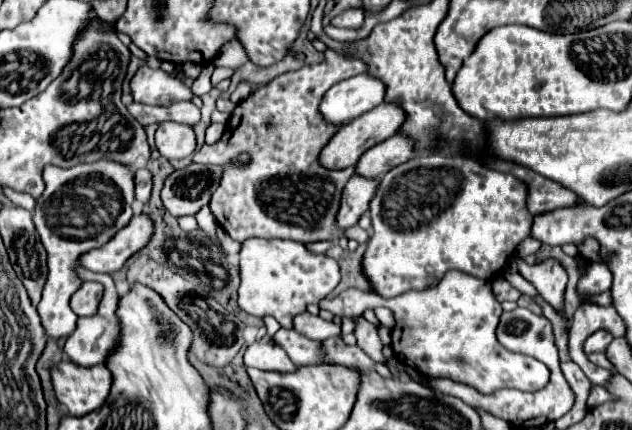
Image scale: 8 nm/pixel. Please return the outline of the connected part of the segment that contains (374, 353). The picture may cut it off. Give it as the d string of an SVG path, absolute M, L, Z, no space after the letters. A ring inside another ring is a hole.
M353 316L353 322L355 322L355 338L357 338L357 346L361 350L365 350L375 362L385 362L385 356L381 354L381 340L379 340L379 334L377 334L377 328L367 322L363 316Z

